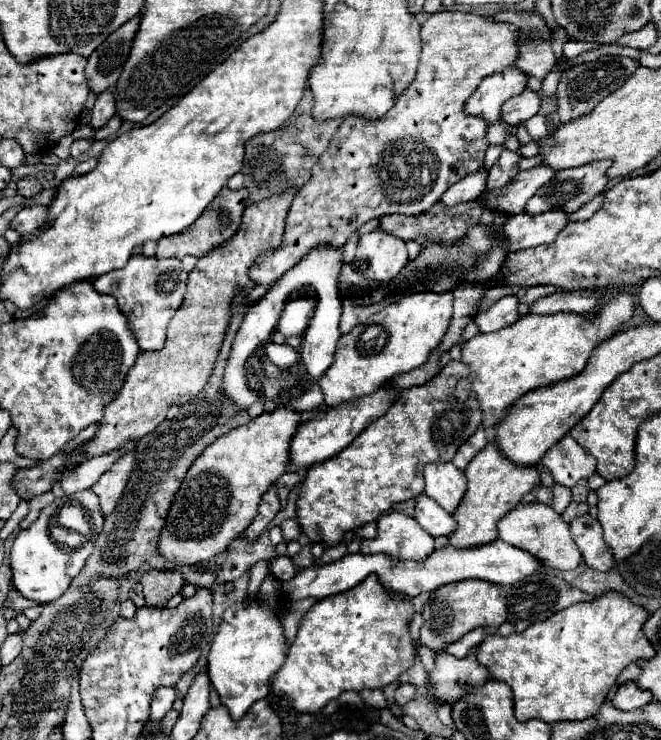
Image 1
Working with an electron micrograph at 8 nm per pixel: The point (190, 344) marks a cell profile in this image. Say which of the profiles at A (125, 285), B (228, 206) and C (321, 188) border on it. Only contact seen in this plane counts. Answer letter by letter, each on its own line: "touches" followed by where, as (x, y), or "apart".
A: touches (170, 320)
B: touches (230, 238)
C: touches (277, 247)

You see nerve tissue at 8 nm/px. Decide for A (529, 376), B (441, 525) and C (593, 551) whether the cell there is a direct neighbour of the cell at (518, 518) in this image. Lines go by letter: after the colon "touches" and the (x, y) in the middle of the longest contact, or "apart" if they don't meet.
A: apart
B: apart
C: touches (575, 542)

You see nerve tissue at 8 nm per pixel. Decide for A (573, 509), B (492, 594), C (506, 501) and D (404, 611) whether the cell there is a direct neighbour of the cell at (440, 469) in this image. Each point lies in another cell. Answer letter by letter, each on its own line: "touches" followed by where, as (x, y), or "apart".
A: apart
B: apart
C: touches (465, 491)
D: apart

